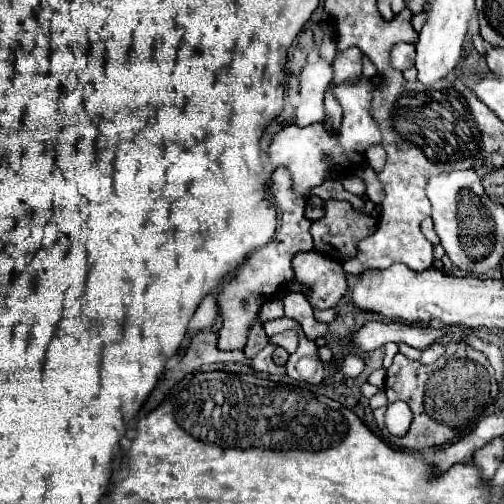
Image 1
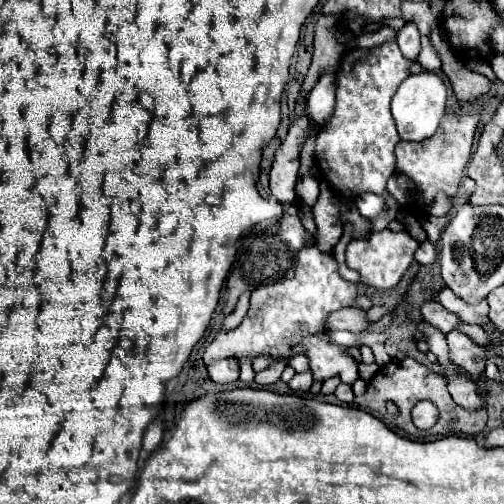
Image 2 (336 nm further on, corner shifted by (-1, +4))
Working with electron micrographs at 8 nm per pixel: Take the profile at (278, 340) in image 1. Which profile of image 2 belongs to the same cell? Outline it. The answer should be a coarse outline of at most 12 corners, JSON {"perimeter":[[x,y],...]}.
{"perimeter":[[347,307],[327,317],[329,331],[369,329],[365,311]]}

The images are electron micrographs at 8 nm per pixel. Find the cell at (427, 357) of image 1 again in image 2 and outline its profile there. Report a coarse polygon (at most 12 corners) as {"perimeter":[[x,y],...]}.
{"perimeter":[[461,331],[447,333],[449,359],[481,375],[487,349]]}

